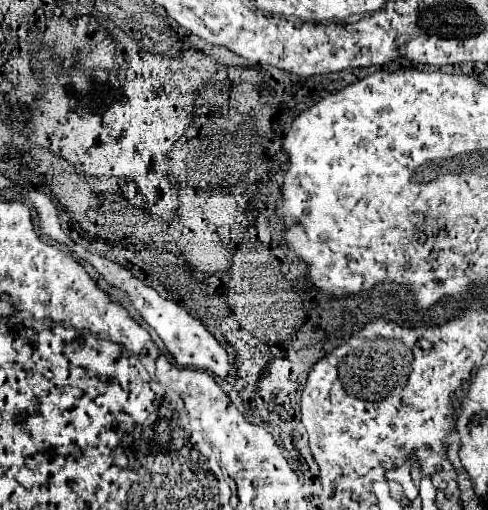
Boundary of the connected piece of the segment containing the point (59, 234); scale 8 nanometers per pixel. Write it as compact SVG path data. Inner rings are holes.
M39 191L25 193L25 197L27 197L27 201L29 201L31 205L37 207L43 233L49 235L51 239L55 239L55 241L59 241L59 243L65 243L67 247L73 249L75 245L73 245L73 241L69 239L69 235L61 229L61 223L59 223L59 217L57 217L57 207L55 207L55 203L51 201L51 197L47 197L47 195L39 193Z

